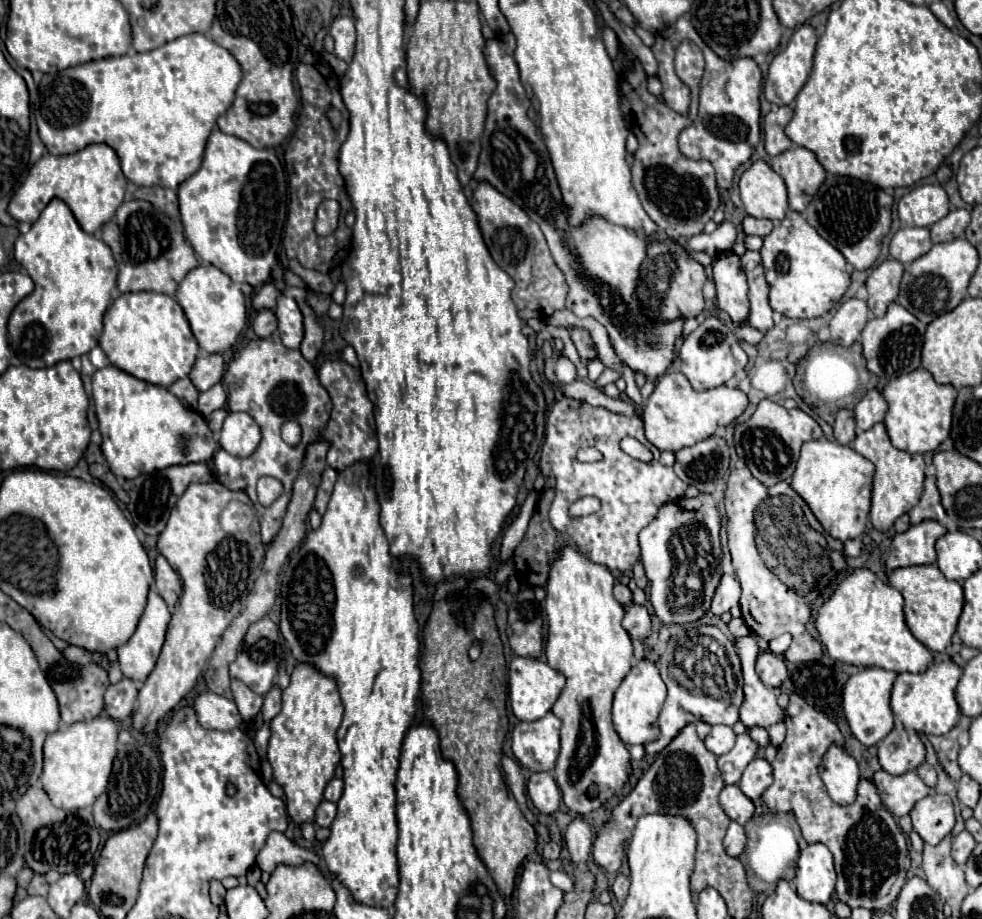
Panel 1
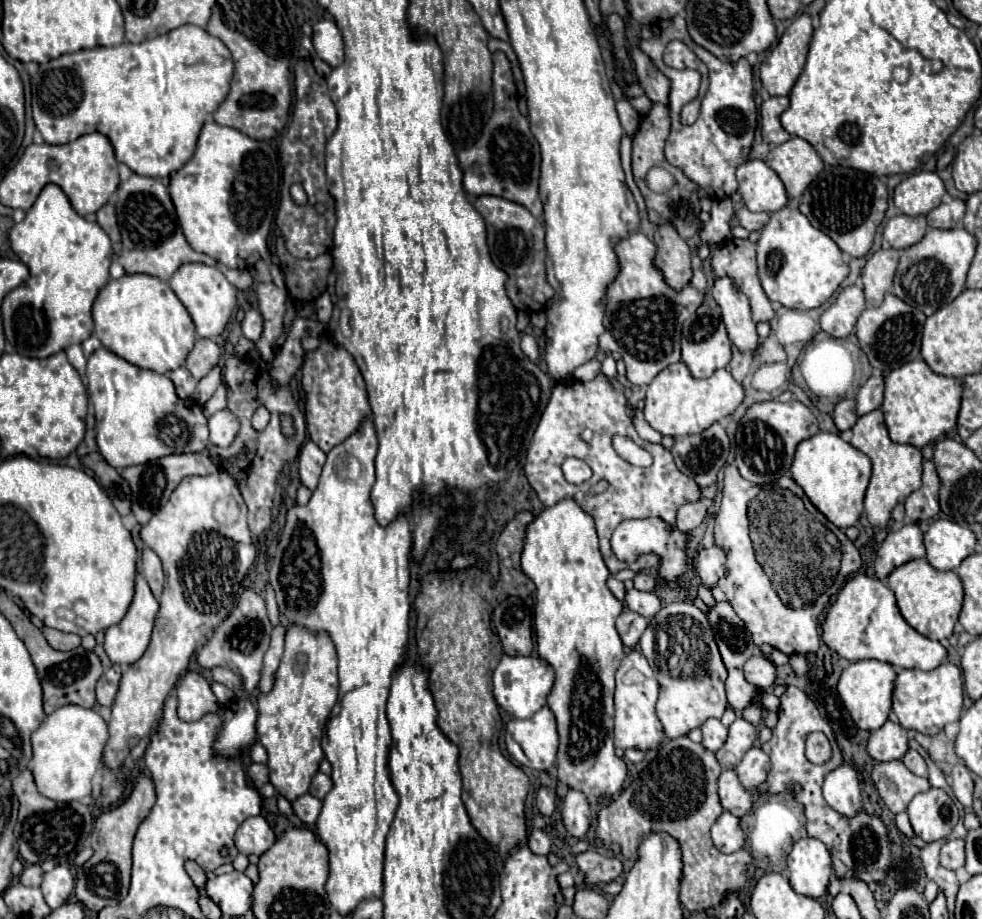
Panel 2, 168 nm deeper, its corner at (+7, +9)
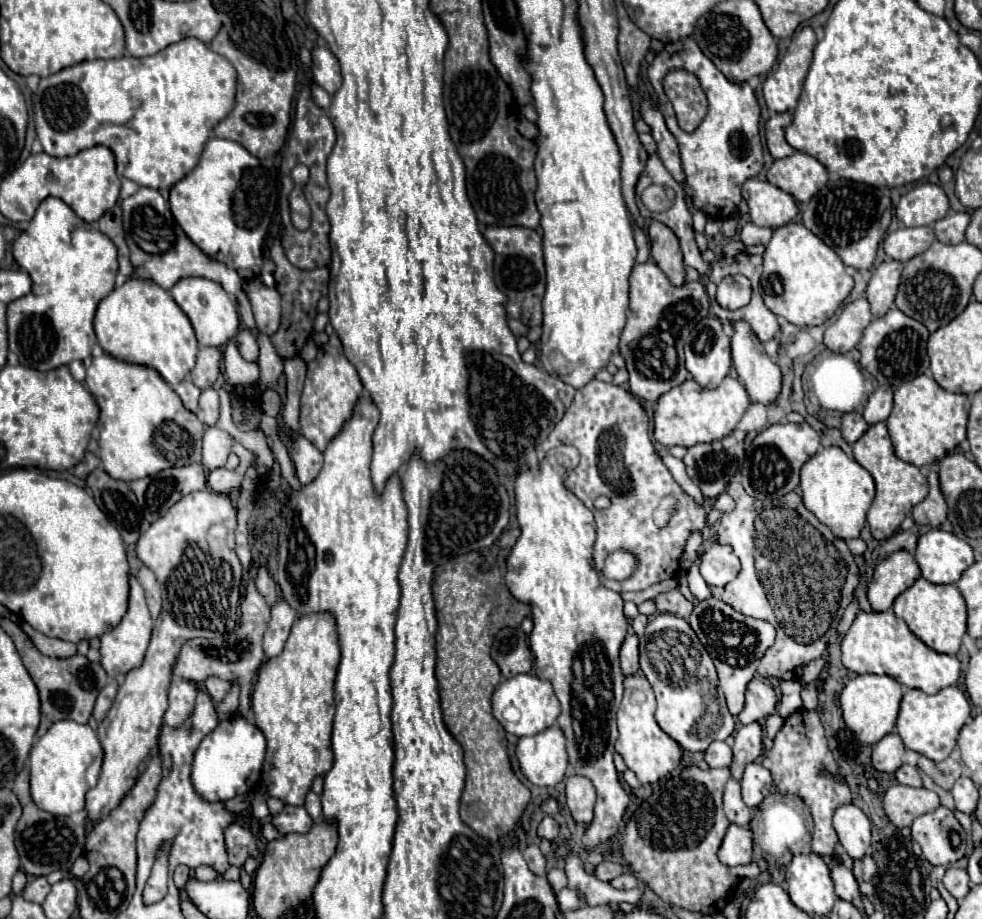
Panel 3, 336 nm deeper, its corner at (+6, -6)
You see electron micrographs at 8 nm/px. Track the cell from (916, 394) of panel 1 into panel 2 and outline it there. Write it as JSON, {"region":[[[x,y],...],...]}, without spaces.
{"region":[[[921,358],[907,362],[885,376],[885,400],[881,410],[893,442],[923,448],[925,444],[937,440],[955,428],[959,404],[961,382],[957,378],[935,374]]]}

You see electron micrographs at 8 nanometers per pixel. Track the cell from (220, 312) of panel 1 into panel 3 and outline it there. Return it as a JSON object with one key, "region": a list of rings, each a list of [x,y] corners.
{"region":[[[186,277],[180,279],[172,289],[170,289],[174,301],[180,305],[180,309],[188,315],[198,343],[202,347],[212,345],[212,347],[222,347],[226,345],[236,333],[238,333],[238,311],[236,311],[236,303],[230,299],[230,295],[226,295],[226,291],[222,289],[220,283],[214,283],[210,279],[204,277]]]}

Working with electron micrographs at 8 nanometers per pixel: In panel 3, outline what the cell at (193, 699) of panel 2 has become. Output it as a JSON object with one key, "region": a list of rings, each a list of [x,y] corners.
{"region":[[[172,681],[168,689],[168,709],[164,713],[164,723],[170,727],[182,725],[182,719],[194,709],[196,685],[192,681]]]}

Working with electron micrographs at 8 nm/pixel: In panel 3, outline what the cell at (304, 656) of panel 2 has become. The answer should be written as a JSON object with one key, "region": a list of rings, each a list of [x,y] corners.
{"region":[[[324,611],[298,617],[292,625],[284,651],[278,657],[272,657],[266,663],[262,663],[258,671],[258,681],[252,693],[252,711],[254,711],[254,725],[266,737],[266,759],[262,767],[262,781],[268,785],[270,797],[276,797],[288,805],[304,805],[304,797],[310,791],[314,777],[328,773],[334,763],[330,737],[334,723],[334,679],[338,663],[340,663],[340,645],[338,645],[336,621],[332,613]]]}

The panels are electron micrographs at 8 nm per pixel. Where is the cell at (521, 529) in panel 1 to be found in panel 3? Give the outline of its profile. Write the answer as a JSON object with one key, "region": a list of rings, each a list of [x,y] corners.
{"region":[[[532,673],[514,675],[514,677],[502,681],[492,695],[492,709],[494,709],[494,717],[500,721],[500,725],[516,737],[536,735],[540,731],[544,731],[546,727],[552,727],[560,715],[560,703],[554,695],[552,685],[538,679]]]}

